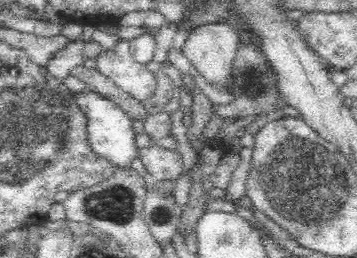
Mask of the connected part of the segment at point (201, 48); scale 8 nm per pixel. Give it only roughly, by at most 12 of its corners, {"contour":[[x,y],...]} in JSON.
{"contour":[[229,21],[188,29],[182,54],[223,83],[239,45]]}

